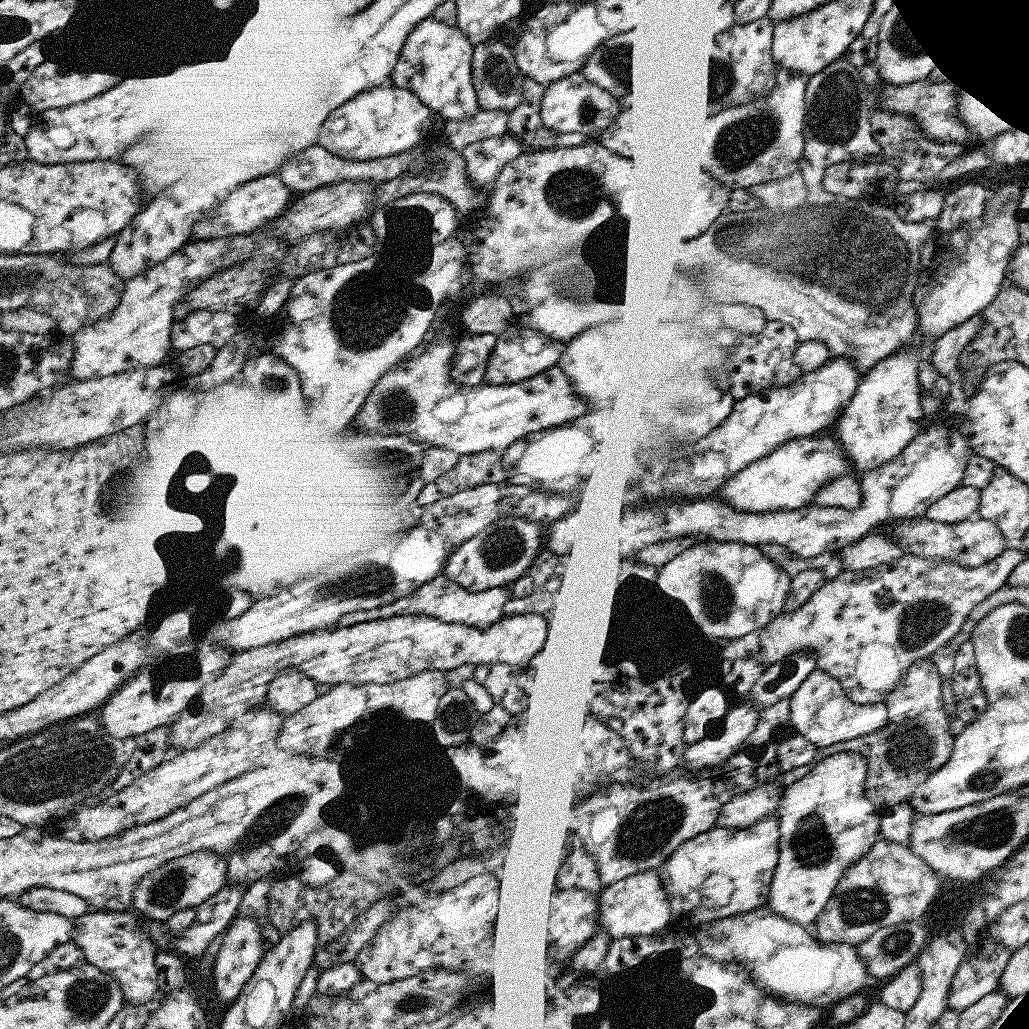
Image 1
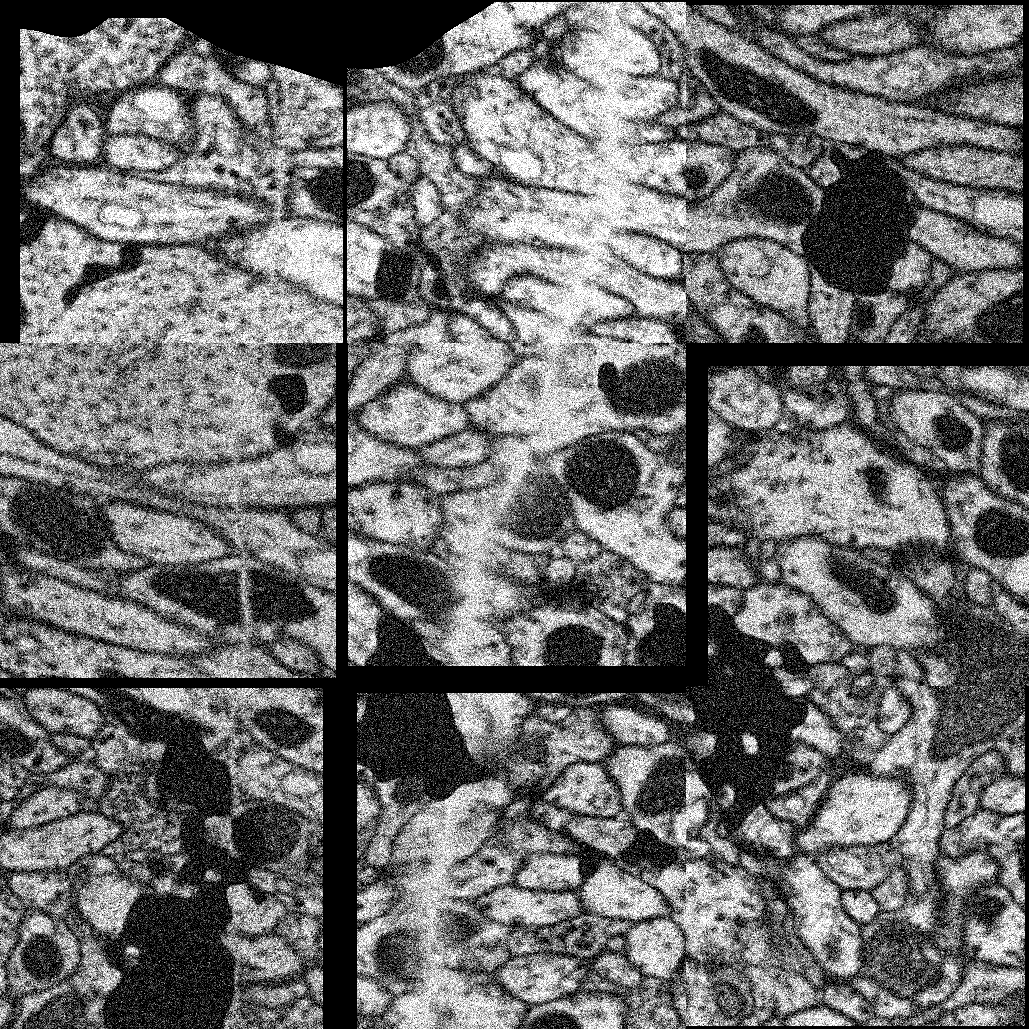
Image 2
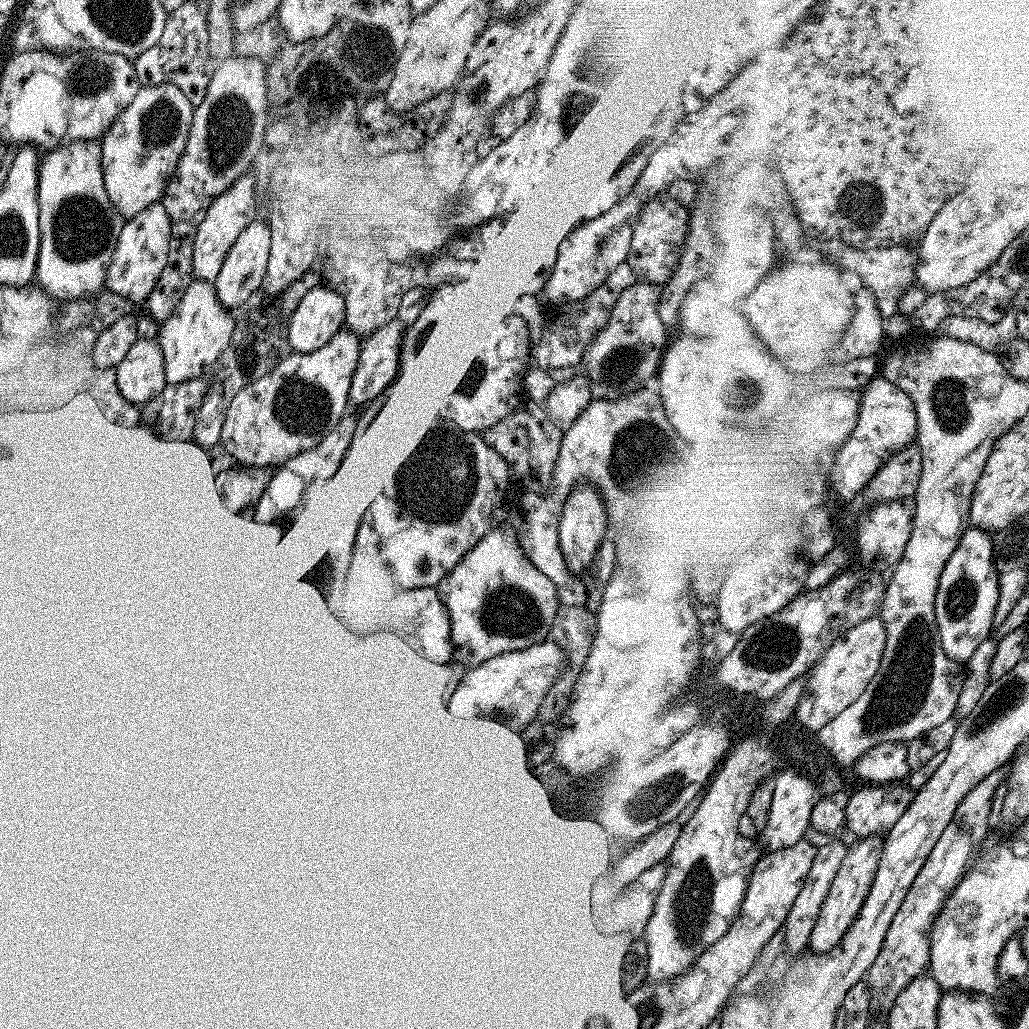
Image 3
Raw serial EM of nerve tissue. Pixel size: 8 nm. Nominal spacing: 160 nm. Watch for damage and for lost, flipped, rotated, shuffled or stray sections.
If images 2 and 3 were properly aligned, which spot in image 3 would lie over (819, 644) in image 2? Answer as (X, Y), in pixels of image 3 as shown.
(469, 647)

